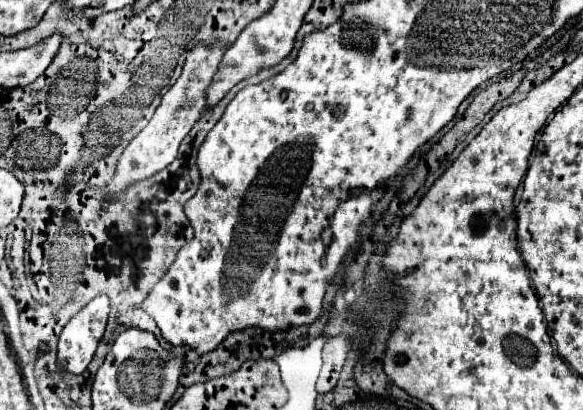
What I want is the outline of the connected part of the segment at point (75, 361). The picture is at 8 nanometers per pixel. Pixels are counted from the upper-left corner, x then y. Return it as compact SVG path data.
M99 295L65 325L57 353L57 365L63 371L69 371L73 375L85 373L103 337L107 315L109 299L105 295Z

